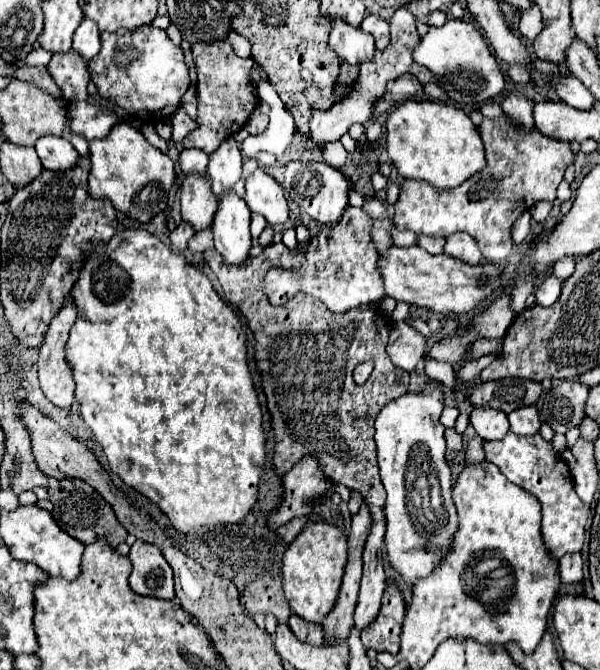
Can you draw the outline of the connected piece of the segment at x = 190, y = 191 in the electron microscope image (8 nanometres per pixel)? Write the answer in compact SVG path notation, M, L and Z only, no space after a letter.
M188 174L182 184L182 220L192 224L196 230L210 228L218 200L210 190L208 174Z

